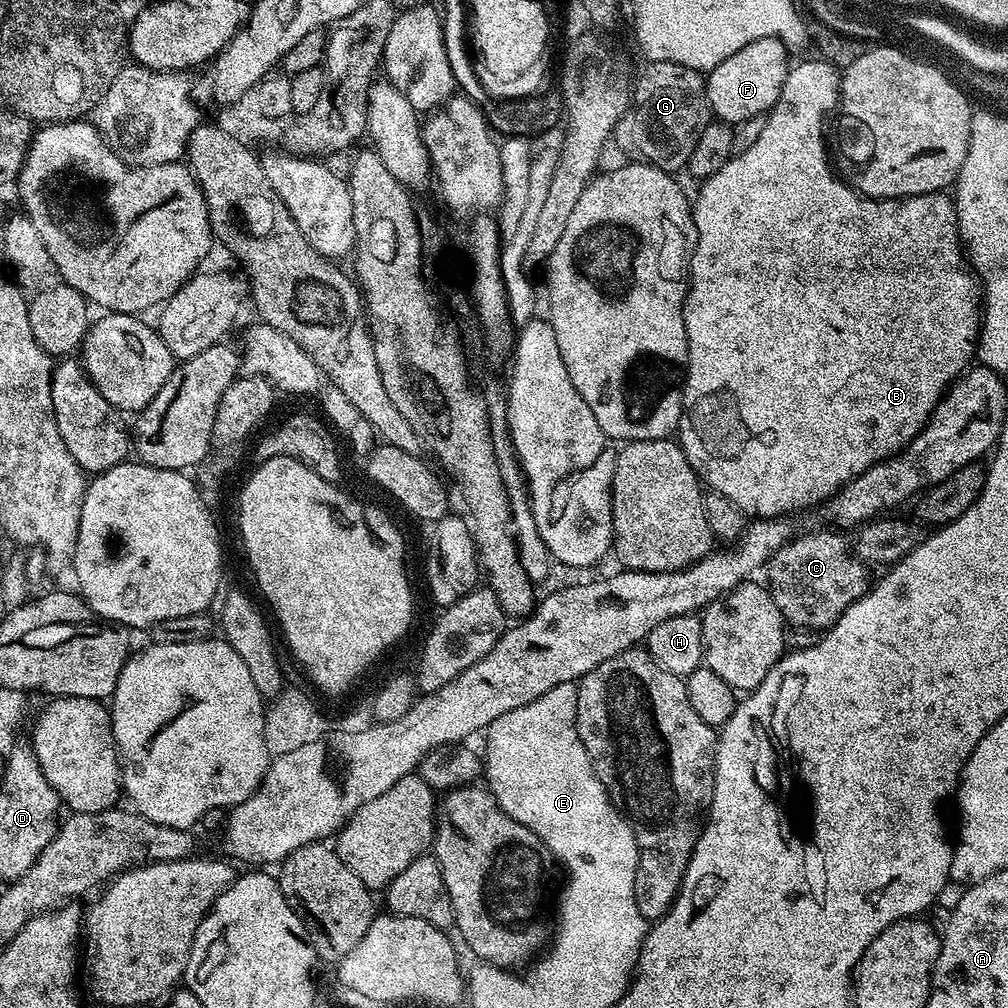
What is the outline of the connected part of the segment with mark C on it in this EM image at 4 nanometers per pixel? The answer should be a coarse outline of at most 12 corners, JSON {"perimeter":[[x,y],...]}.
{"perimeter":[[836,532],[768,559],[766,587],[796,628],[827,630],[870,587]]}

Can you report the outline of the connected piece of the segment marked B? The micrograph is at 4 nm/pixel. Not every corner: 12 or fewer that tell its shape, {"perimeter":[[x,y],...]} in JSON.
{"perimeter":[[793,63],[699,185],[678,443],[748,518],[901,452],[982,336],[951,195]]}

